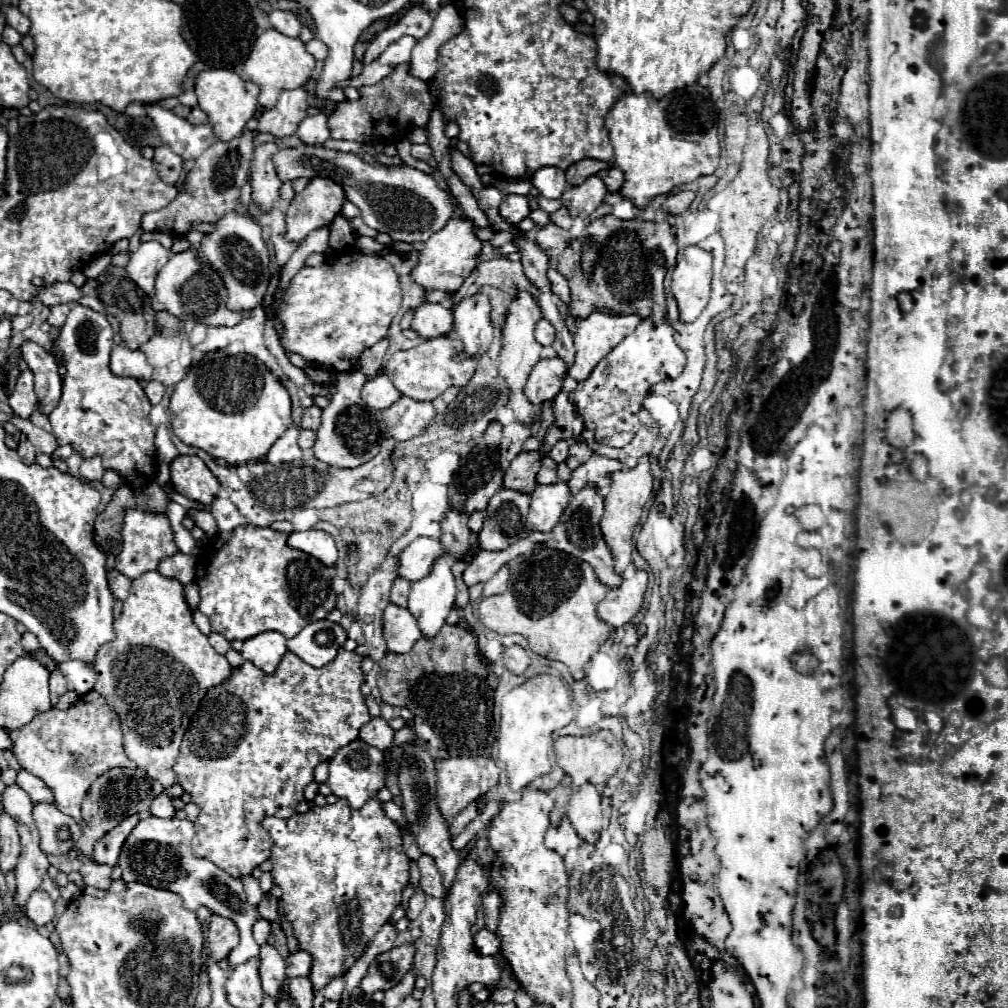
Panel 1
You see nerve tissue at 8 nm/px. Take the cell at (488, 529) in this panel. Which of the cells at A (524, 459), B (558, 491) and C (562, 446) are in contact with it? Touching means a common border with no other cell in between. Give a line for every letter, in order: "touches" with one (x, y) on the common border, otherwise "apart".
A: touches (517, 489)
B: touches (527, 513)
C: apart

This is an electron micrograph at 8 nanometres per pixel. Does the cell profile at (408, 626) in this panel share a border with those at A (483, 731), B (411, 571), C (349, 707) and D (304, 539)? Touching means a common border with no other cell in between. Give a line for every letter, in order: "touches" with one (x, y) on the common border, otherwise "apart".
A: touches (406, 652)
B: apart
C: apart
D: apart

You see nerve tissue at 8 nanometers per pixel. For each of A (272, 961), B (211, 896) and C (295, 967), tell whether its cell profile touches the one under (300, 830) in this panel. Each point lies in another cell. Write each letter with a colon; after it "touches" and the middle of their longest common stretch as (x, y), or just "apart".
A: apart
B: apart
C: touches (312, 959)

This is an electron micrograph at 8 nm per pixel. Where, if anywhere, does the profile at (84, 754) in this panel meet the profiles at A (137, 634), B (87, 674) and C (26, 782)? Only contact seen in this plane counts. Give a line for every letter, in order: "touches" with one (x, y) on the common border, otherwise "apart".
A: touches (120, 724)
B: touches (86, 692)
C: touches (42, 781)

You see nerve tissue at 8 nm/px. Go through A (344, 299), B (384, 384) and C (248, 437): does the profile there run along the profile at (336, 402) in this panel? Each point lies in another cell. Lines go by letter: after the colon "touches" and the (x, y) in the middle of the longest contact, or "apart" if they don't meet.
A: touches (346, 371)
B: touches (364, 400)
C: apart

